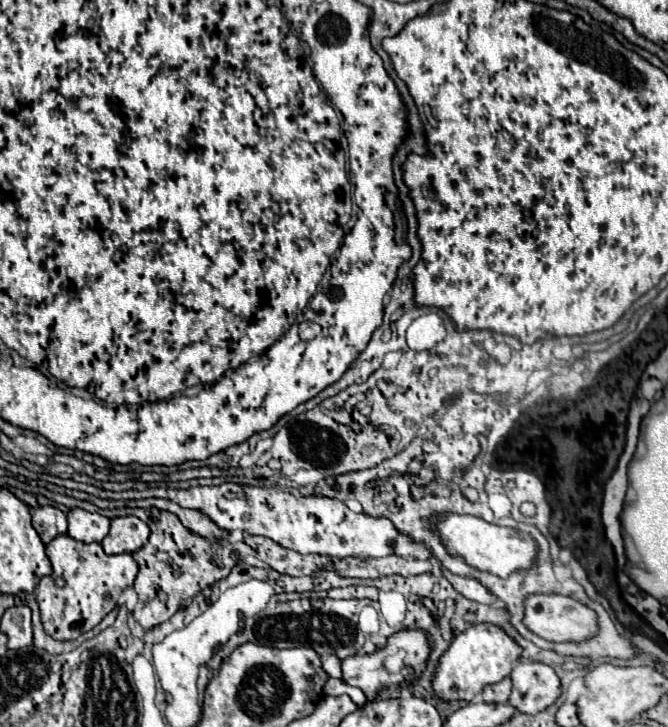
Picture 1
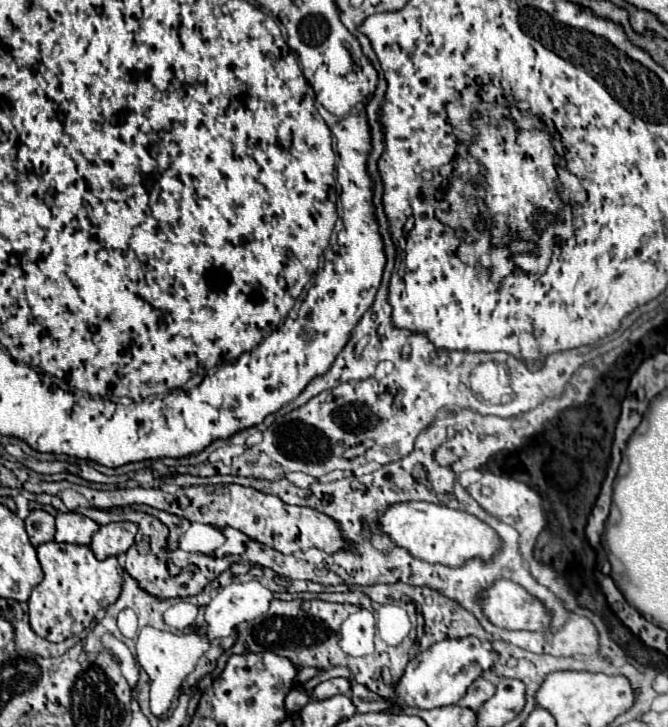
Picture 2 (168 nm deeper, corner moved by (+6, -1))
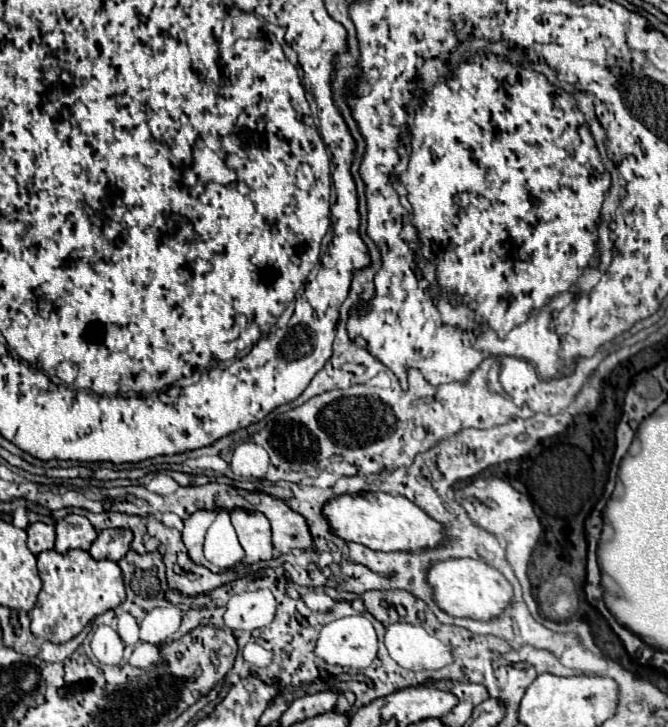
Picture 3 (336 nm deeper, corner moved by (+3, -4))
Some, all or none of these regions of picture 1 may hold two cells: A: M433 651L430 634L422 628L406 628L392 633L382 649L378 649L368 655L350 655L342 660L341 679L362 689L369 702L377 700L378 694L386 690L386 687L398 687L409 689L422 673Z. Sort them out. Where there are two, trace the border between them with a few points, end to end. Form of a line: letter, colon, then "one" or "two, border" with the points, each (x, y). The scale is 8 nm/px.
A: one

